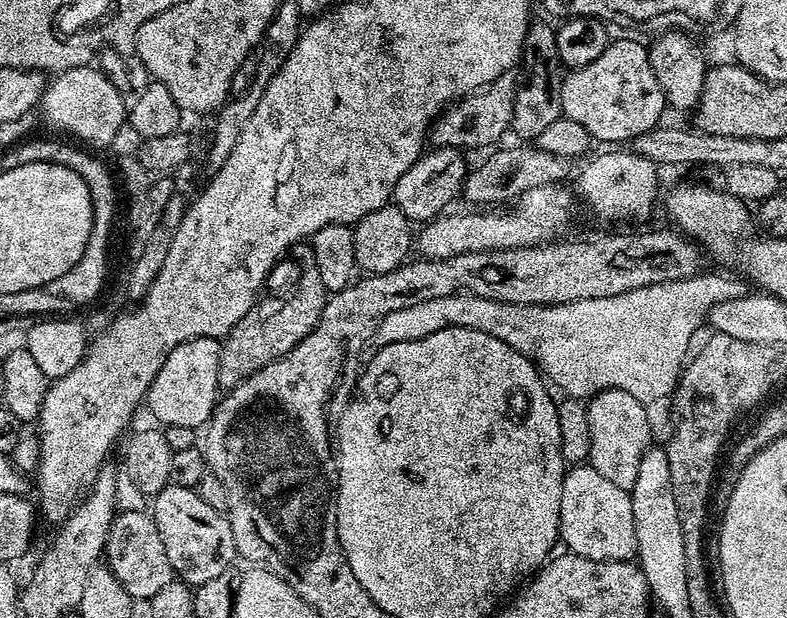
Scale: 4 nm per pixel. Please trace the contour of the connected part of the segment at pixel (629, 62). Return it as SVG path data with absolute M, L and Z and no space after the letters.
M613 39L590 62L581 68L573 68L565 75L560 93L562 94L562 113L568 116L574 122L586 126L586 130L591 134L593 141L604 143L604 146L624 146L639 135L646 134L652 128L656 127L665 118L666 101L663 94L663 88L659 85L655 77L654 70L650 66L648 57L649 49L642 46L636 40L616 40Z

